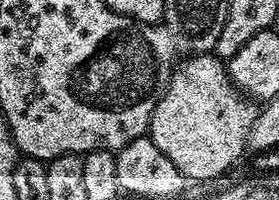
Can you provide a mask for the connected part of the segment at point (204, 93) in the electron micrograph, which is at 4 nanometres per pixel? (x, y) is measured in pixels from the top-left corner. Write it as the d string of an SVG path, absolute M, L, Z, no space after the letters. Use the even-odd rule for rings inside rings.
M199 52L187 57L191 58L184 57L172 69L167 90L159 97L159 103L151 113L149 137L153 144L157 144L157 148L161 148L161 152L165 152L165 156L169 156L169 160L173 160L184 179L204 182L210 178L218 179L219 174L225 173L242 156L243 150L248 149L247 137L255 122L257 110L251 107L252 99L231 83L226 65L214 53Z

